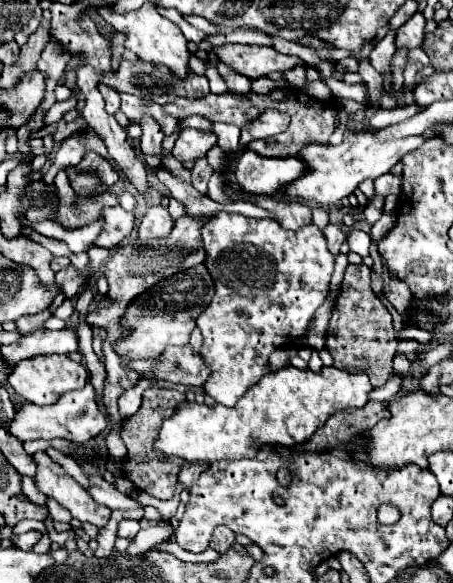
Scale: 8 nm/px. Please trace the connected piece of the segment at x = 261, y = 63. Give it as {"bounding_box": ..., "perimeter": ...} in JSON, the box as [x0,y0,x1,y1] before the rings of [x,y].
{"bounding_box":[213,44,303,80],"perimeter":[[[223,44],[213,48],[213,54],[231,70],[255,80],[271,72],[285,72],[295,64],[303,64],[297,56],[279,54],[271,46],[249,44]]]}

